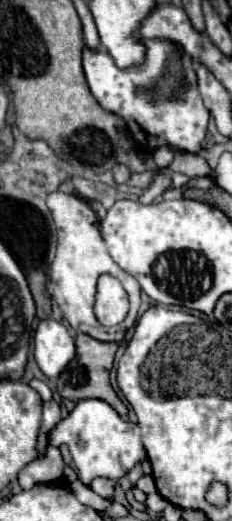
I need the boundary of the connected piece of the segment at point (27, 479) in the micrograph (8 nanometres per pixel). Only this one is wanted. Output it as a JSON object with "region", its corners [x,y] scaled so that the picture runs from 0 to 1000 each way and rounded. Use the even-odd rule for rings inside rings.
{"region":[[[207,856],[198,875],[181,883],[138,883],[112,898],[78,906],[78,925],[95,940],[129,940],[147,929],[172,925],[224,925],[267,914],[276,883],[246,858]]]}

